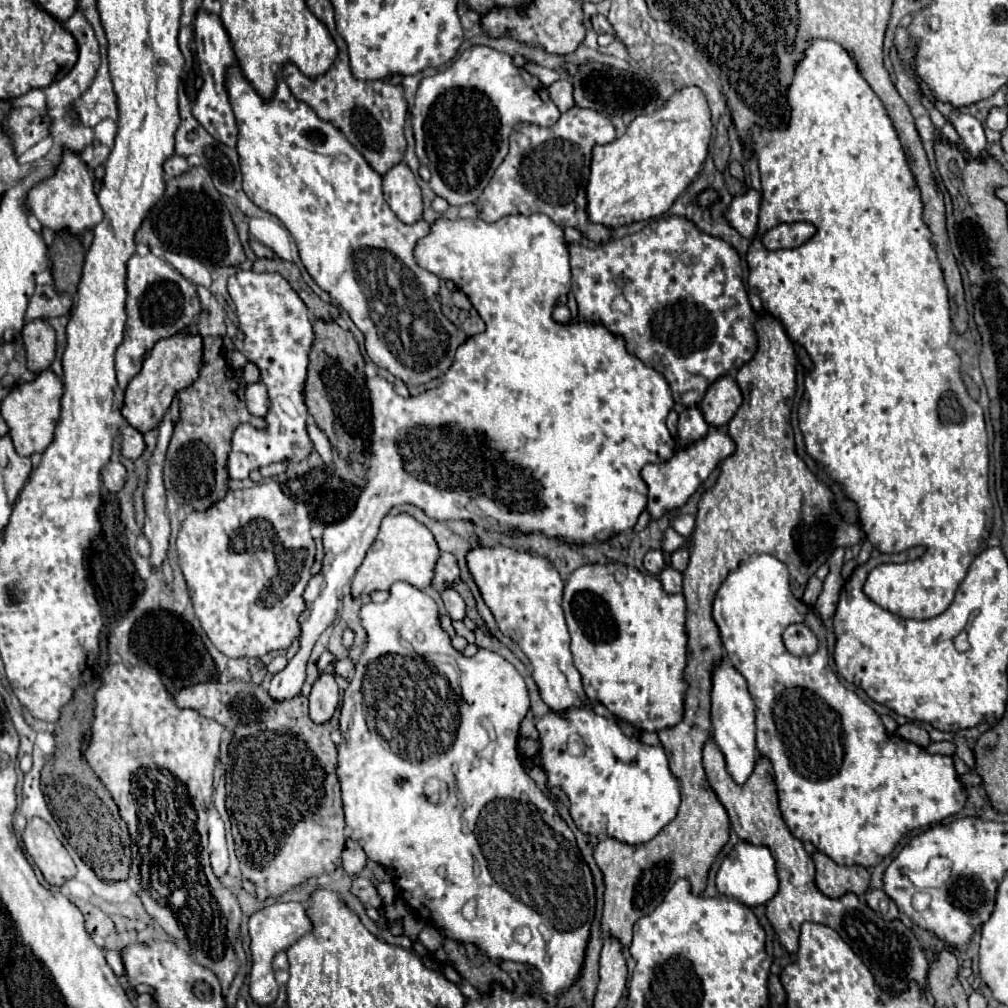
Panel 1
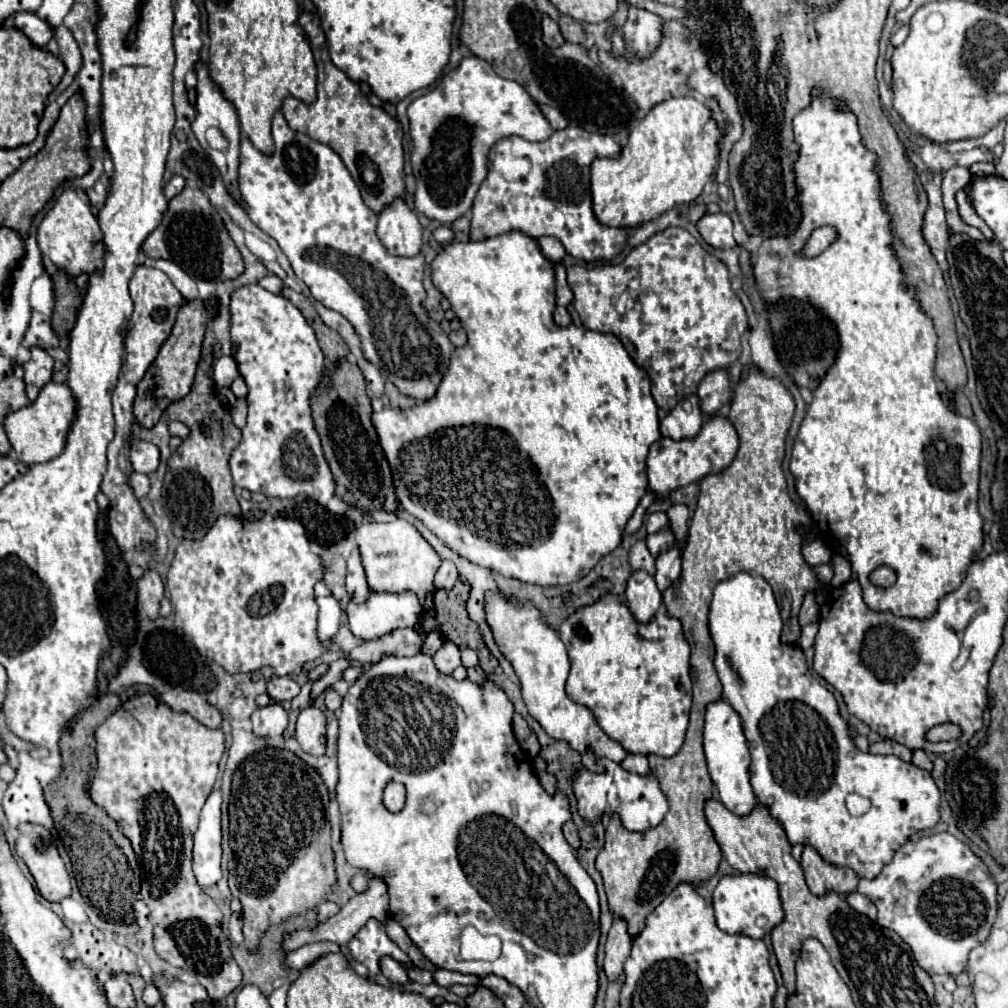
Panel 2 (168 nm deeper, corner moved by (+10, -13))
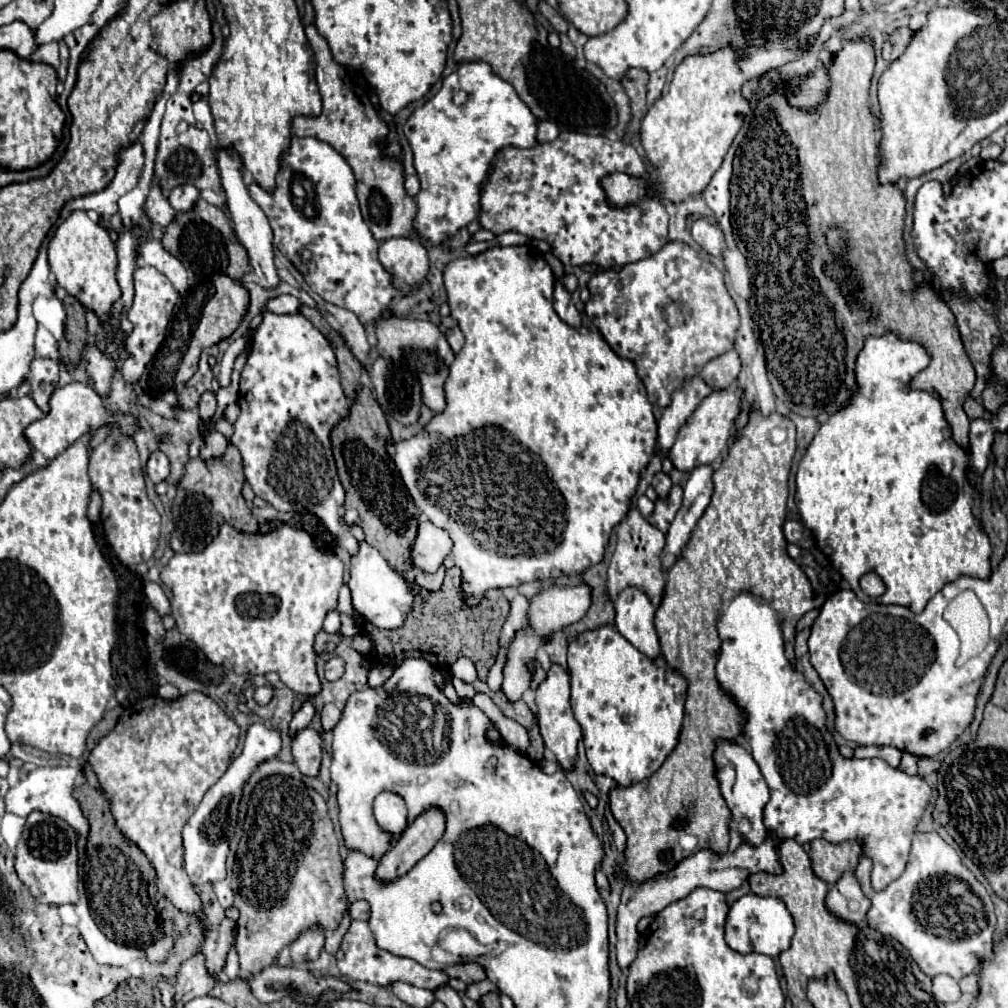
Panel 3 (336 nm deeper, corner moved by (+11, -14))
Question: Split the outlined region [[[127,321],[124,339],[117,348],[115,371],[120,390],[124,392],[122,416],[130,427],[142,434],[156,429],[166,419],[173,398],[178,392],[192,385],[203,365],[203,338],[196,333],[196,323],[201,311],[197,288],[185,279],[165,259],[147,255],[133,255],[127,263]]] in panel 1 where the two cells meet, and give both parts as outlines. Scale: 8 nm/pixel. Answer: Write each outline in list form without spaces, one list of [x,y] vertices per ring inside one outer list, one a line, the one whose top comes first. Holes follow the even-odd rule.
[[[133,255],[127,263],[127,321],[124,339],[117,348],[115,371],[120,390],[127,389],[129,382],[141,372],[144,359],[150,355],[158,341],[172,337],[185,329],[195,331],[201,311],[197,288],[185,279],[165,259],[147,255]]]
[[[185,329],[172,337],[158,341],[150,355],[144,359],[141,372],[124,390],[122,416],[130,427],[142,434],[156,429],[166,419],[173,398],[178,392],[192,385],[203,365],[203,338],[195,331]]]

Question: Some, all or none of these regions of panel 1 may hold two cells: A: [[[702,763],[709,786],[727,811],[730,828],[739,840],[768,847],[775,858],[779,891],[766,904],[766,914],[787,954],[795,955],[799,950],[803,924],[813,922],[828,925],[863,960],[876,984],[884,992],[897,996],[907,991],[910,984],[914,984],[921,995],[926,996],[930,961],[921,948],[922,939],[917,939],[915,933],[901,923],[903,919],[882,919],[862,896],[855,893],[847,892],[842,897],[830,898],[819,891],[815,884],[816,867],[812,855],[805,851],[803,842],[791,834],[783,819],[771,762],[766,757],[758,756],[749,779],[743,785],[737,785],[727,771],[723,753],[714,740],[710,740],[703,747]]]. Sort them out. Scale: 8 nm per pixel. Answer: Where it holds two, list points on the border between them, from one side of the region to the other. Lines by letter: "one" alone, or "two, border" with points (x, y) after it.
A: one

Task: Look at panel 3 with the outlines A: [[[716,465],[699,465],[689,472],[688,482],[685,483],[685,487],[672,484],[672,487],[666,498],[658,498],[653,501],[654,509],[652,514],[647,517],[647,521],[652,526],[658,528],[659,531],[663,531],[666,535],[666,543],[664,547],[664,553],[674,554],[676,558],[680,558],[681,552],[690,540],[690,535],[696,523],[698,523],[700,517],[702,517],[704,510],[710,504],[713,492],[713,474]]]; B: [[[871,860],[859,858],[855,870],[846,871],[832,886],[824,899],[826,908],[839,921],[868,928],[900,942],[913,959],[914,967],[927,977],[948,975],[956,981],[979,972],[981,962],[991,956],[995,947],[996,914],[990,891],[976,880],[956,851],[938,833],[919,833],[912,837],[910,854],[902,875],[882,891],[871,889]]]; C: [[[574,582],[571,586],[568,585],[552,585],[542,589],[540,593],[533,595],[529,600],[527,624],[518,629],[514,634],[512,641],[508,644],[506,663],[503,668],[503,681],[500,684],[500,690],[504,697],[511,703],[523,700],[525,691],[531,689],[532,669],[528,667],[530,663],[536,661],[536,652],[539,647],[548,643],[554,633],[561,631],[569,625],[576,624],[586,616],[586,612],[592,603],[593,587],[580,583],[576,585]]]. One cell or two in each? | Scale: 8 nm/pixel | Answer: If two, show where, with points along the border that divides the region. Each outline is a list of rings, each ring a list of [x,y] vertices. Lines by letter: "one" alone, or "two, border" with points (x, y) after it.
A: two, border (683, 488), (679, 508), (665, 533)
B: two, border (855, 870), (855, 877), (863, 894), (870, 903), (864, 917), (864, 924)
C: one

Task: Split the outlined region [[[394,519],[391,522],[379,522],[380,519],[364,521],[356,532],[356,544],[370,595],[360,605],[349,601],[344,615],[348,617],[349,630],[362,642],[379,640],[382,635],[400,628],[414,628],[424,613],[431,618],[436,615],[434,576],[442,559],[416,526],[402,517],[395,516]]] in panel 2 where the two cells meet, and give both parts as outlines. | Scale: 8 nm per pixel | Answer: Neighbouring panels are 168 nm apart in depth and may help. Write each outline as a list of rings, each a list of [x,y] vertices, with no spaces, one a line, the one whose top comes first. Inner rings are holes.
[[[395,516],[394,519],[391,522],[379,522],[380,519],[373,522],[364,521],[356,532],[356,544],[359,546],[368,589],[370,592],[394,594],[411,592],[418,598],[424,613],[435,618],[434,576],[442,559],[416,530],[416,526],[402,517]]]
[[[370,592],[365,603],[357,605],[348,602],[344,615],[348,617],[348,626],[353,636],[364,641],[379,640],[382,635],[391,634],[394,630],[412,627],[419,623],[420,616],[424,614],[423,607],[415,594],[411,592],[394,594],[388,592]]]

